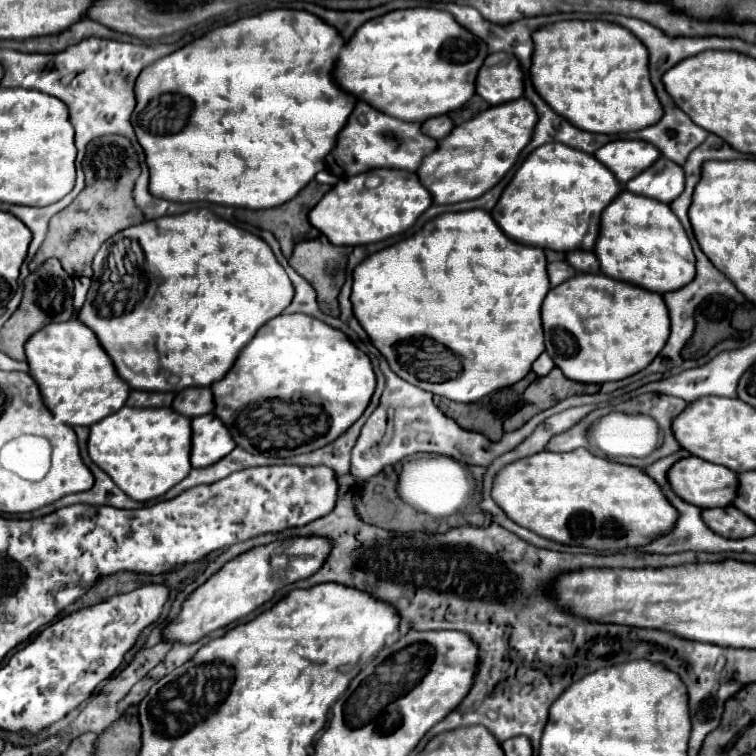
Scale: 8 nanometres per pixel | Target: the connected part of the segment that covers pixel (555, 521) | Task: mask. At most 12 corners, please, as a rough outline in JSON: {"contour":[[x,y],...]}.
{"contour":[[540,451],[490,495],[520,527],[594,551],[678,511],[640,467]]}

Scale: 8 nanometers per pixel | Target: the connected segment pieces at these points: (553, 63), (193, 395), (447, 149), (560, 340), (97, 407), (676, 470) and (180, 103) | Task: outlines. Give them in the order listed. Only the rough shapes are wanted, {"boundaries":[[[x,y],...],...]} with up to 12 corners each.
{"boundaries":[[[604,21],[532,33],[530,81],[572,125],[662,117],[648,51]],[[210,387],[180,391],[172,409],[200,417],[214,409]],[[530,101],[488,107],[428,157],[436,205],[478,199],[516,163]],[[578,273],[542,303],[568,379],[638,373],[670,335],[660,293]],[[78,319],[26,341],[60,423],[90,427],[130,393]],[[698,457],[668,471],[678,497],[702,509],[730,505],[734,471]],[[306,11],[142,69],[150,193],[278,207],[356,105]]]}

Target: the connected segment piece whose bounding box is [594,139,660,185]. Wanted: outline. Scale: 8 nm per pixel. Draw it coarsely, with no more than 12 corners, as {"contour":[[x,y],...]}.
{"contour":[[618,139],[598,157],[626,185],[660,153],[646,141]]}

